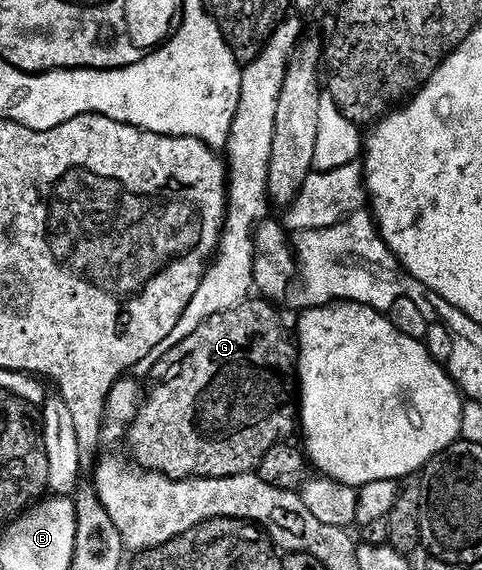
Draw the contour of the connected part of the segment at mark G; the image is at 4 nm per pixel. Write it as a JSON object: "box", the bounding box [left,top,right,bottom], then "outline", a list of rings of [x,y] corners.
{"box":[125,300,299,478],"outline":[[[248,300],[246,302],[242,302],[237,308],[229,308],[225,312],[221,312],[217,316],[213,316],[206,322],[205,324],[201,324],[201,328],[197,328],[197,332],[193,332],[189,336],[185,336],[185,340],[181,340],[181,344],[177,344],[176,346],[170,347],[166,352],[167,355],[164,356],[163,359],[160,360],[159,363],[155,366],[155,371],[152,372],[151,378],[155,383],[152,384],[151,390],[146,391],[145,397],[143,399],[142,406],[139,407],[139,411],[137,412],[137,416],[131,422],[131,425],[127,427],[127,433],[125,435],[125,446],[129,451],[129,457],[131,461],[138,464],[140,468],[142,468],[145,472],[150,472],[152,474],[163,474],[166,478],[228,478],[229,476],[237,476],[238,474],[249,474],[252,473],[258,467],[259,461],[265,456],[265,452],[269,452],[269,448],[273,448],[278,442],[288,441],[292,437],[291,433],[296,433],[297,430],[297,406],[289,406],[289,402],[287,402],[287,398],[285,398],[285,394],[283,394],[283,390],[271,390],[271,388],[253,388],[253,384],[255,386],[259,386],[259,378],[261,380],[267,380],[269,382],[269,378],[265,378],[265,370],[269,368],[271,370],[271,366],[273,366],[273,370],[275,370],[275,366],[279,366],[279,354],[283,354],[283,352],[293,352],[293,356],[299,356],[299,351],[297,349],[296,339],[293,337],[292,331],[291,334],[287,331],[287,326],[283,323],[283,318],[278,314],[277,311],[274,310],[276,308],[270,301],[267,300],[258,300],[259,302],[254,302],[254,300]]]}

